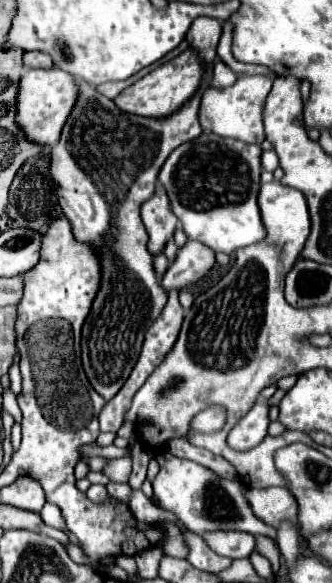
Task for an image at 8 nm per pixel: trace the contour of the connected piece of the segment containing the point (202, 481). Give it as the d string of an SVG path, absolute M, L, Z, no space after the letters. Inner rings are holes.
M160 452L156 460L160 464L160 472L152 482L154 496L160 500L160 506L168 512L174 512L188 530L196 534L206 530L240 530L254 536L262 534L276 542L276 530L268 524L262 524L262 520L252 514L240 480L222 478L210 468L192 460L176 458L170 452Z

